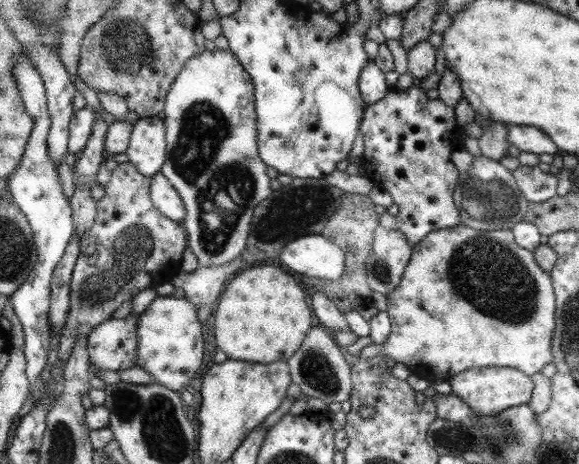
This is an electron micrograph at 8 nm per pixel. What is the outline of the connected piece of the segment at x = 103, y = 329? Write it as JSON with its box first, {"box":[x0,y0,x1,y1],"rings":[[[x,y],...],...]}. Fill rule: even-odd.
{"box":[87,314,136,369],"rings":[[[129,314],[122,319],[110,318],[94,327],[87,334],[87,353],[95,369],[129,369],[135,359],[136,317]]]}

